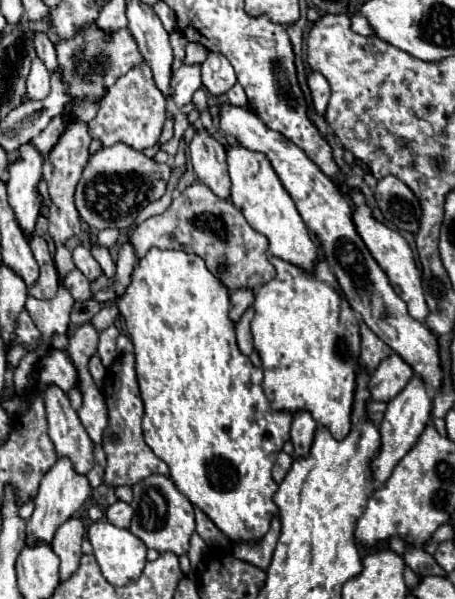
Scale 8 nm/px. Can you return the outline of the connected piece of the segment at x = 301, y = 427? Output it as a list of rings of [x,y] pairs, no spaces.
[[[299,411],[293,415],[293,427],[291,427],[291,441],[295,445],[295,455],[305,457],[311,449],[313,435],[315,435],[317,423],[307,411]]]

